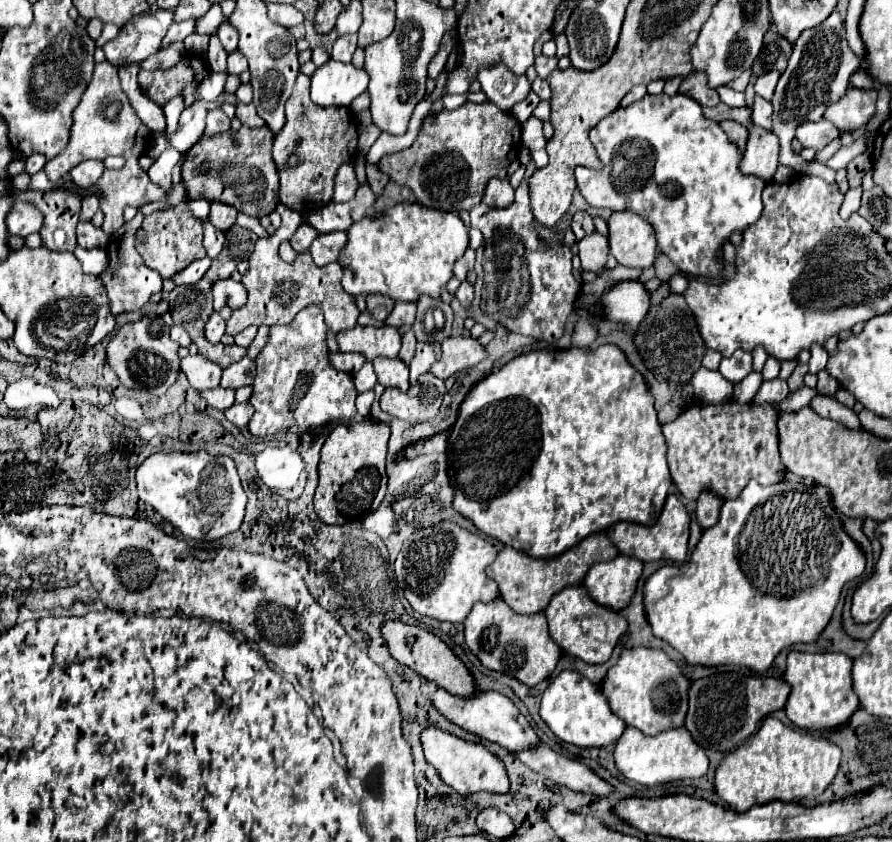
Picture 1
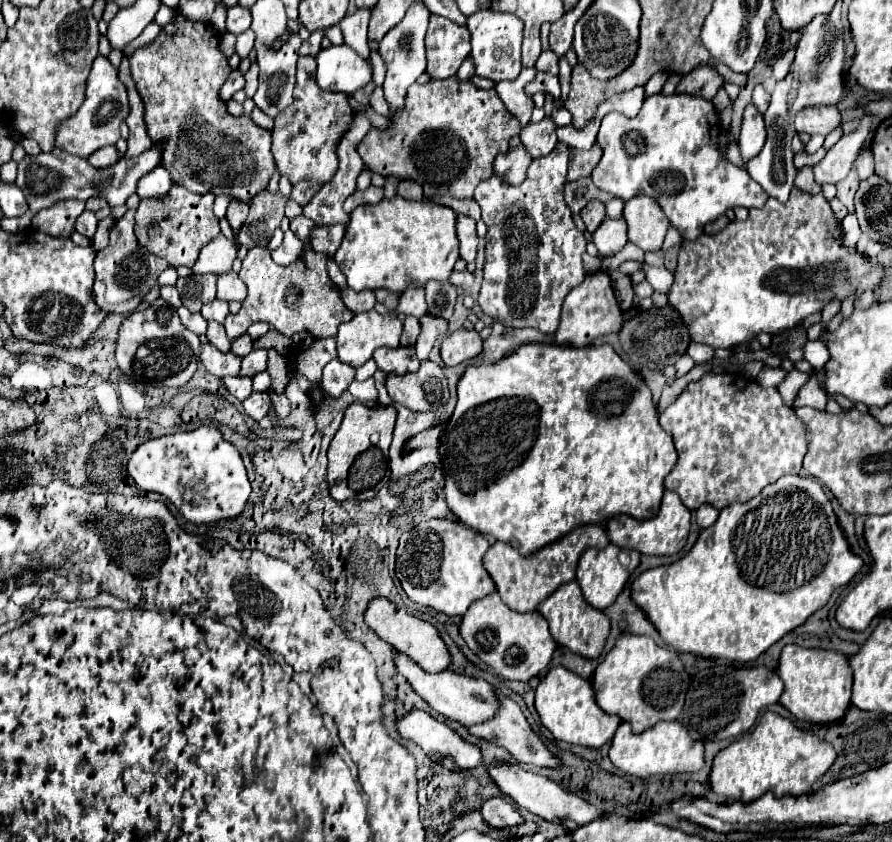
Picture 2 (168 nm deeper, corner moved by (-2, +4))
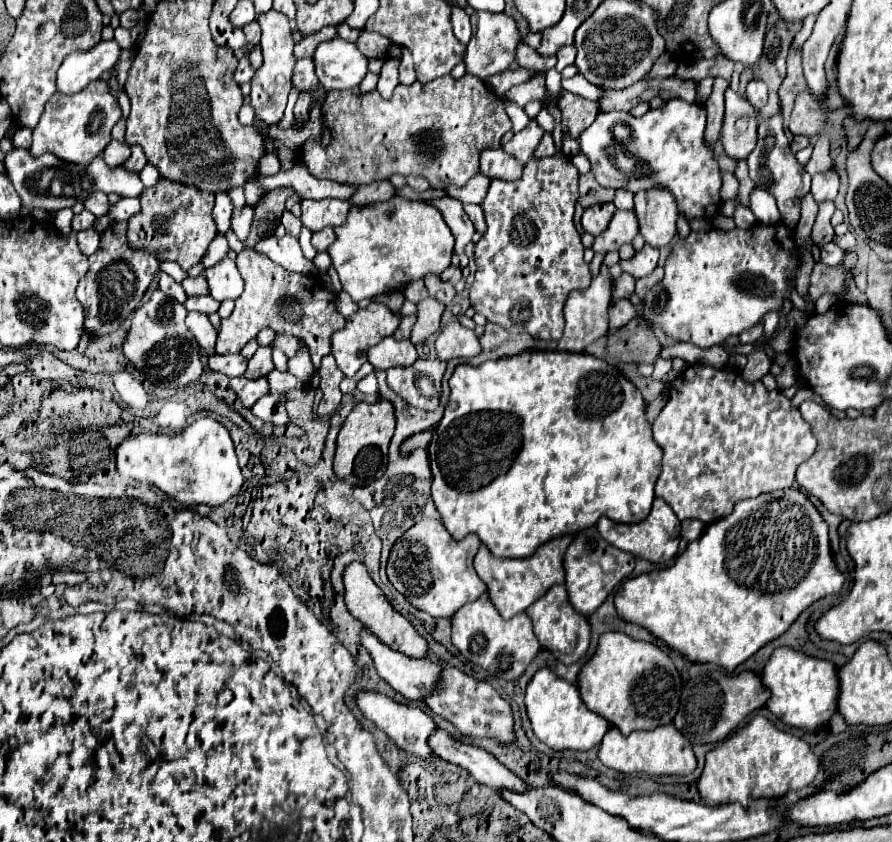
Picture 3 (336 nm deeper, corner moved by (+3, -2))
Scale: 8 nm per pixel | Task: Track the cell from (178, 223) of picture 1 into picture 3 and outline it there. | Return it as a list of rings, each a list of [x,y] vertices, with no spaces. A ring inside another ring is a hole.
[[[160,178],[158,184],[140,194],[140,204],[142,210],[128,220],[128,244],[154,254],[160,262],[178,262],[182,270],[196,266],[216,236],[216,224],[212,220],[214,196],[180,182]]]

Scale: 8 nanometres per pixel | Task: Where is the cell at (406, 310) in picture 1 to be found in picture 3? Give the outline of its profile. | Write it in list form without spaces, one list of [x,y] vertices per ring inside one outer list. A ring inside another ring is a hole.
[[[416,280],[416,282],[410,282],[406,288],[404,288],[404,298],[418,304],[420,300],[424,300],[428,296],[426,292],[426,286],[424,286],[424,280]]]

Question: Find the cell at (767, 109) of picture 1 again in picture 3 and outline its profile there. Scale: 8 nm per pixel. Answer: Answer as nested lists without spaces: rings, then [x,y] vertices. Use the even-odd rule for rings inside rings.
[[[750,80],[746,86],[746,100],[756,108],[764,108],[766,100],[768,100],[768,88],[762,80]]]

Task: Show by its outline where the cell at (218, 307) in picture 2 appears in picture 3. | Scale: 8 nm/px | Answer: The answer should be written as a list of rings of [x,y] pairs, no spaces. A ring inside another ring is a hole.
[[[198,296],[198,298],[188,298],[186,300],[186,310],[194,310],[194,312],[206,312],[206,316],[218,312],[220,304],[212,298],[212,296]]]

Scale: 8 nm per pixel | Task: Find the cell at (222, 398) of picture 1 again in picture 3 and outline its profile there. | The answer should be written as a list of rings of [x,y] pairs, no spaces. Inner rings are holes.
[[[232,378],[232,380],[230,380],[230,388],[236,392],[238,400],[240,400],[242,406],[246,406],[246,408],[250,408],[260,396],[268,394],[268,382],[266,382],[266,378],[256,378],[256,380]]]

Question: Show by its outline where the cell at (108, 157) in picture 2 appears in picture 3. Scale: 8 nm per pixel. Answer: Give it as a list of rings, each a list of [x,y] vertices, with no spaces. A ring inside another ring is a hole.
[[[112,140],[108,144],[108,148],[102,152],[102,158],[108,166],[120,166],[124,164],[124,160],[130,156],[130,148],[126,142],[118,142],[118,140]]]

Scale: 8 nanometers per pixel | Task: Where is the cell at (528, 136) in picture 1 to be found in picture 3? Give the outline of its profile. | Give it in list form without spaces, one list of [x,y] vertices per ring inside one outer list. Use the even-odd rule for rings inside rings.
[[[564,154],[534,158],[524,166],[520,180],[492,180],[484,202],[488,230],[476,244],[476,276],[470,288],[472,308],[488,322],[508,328],[508,332],[526,332],[538,340],[558,340],[564,330],[562,306],[570,290],[588,288],[592,276],[584,262],[584,246],[574,228],[572,216],[578,198],[578,170]]]

